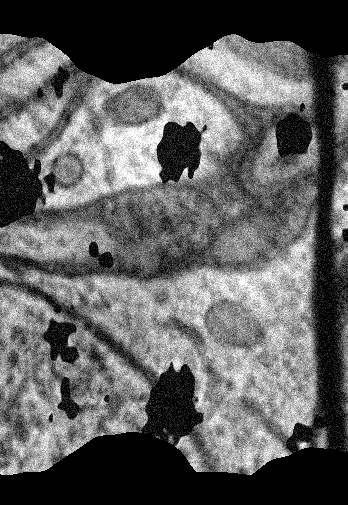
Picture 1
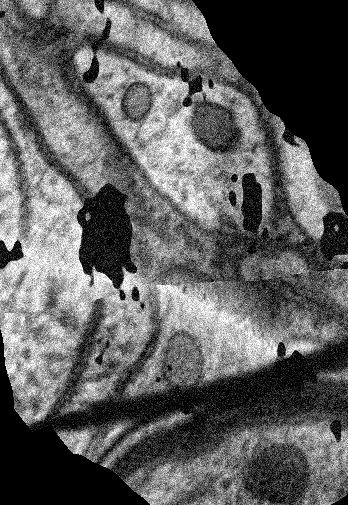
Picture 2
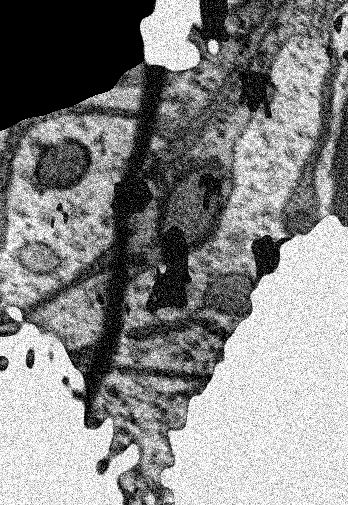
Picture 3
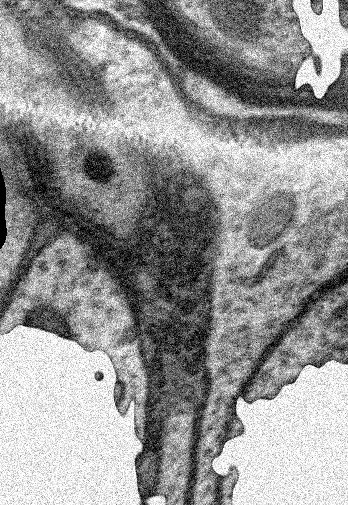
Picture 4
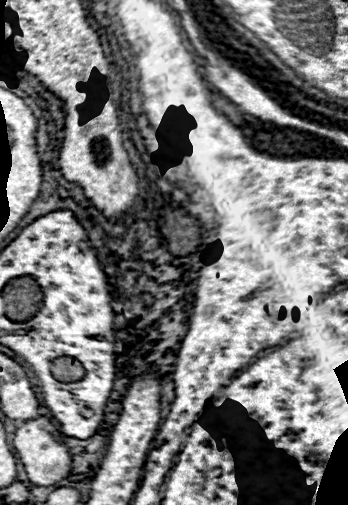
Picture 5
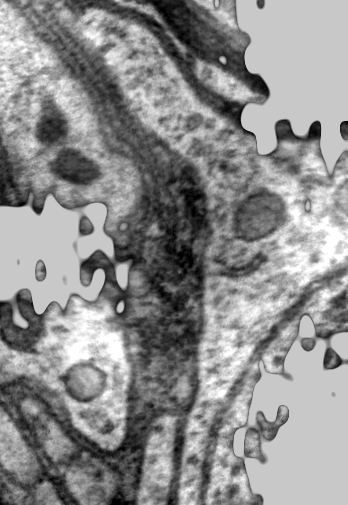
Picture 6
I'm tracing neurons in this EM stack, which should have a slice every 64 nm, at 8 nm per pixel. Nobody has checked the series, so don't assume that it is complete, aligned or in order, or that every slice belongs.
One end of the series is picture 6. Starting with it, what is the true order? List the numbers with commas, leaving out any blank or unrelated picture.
6, 4, 5, 1, 2, 3

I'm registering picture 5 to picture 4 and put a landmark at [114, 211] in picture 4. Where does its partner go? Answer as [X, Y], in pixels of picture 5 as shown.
[110, 204]

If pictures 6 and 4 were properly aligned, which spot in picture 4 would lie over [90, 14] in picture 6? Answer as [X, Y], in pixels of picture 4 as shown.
[92, 28]

